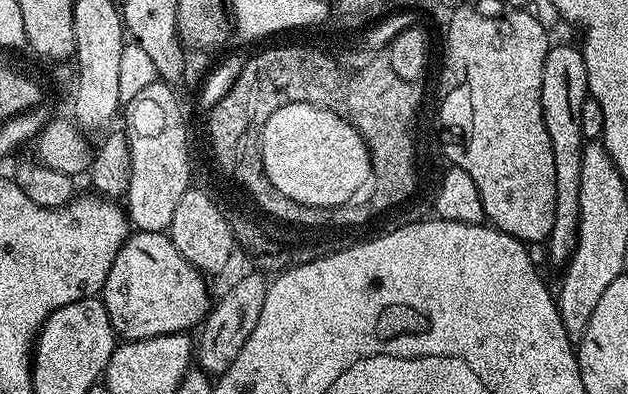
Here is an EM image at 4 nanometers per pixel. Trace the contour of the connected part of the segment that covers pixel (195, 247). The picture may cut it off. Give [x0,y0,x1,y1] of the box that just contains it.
[167,185,235,277]

